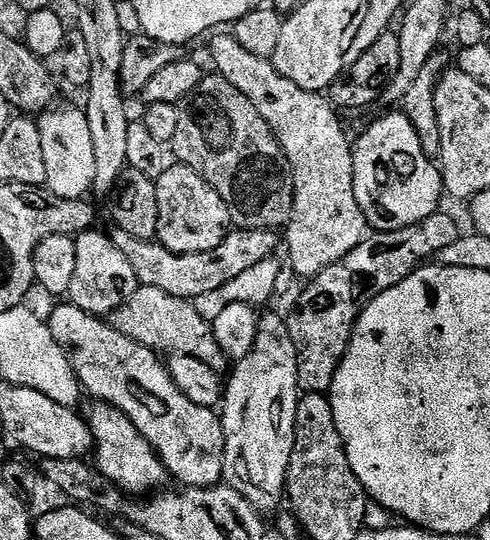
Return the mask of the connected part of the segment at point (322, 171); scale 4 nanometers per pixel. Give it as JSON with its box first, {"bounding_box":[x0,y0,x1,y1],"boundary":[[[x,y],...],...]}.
{"bounding_box":[212,32,370,279],"boundary":[[[217,32],[212,39],[212,61],[216,64],[215,72],[230,83],[234,83],[234,87],[238,87],[238,91],[242,91],[242,95],[246,95],[246,99],[250,99],[254,107],[258,107],[258,115],[266,119],[270,131],[274,131],[290,163],[294,179],[294,203],[292,218],[288,220],[286,226],[288,261],[292,264],[293,271],[298,276],[304,277],[303,279],[316,277],[322,271],[326,271],[326,267],[338,263],[338,259],[350,255],[354,247],[364,242],[370,229],[368,221],[358,207],[358,199],[354,199],[353,142],[350,137],[348,141],[348,133],[340,122],[341,114],[323,92],[311,93],[298,87],[298,83],[290,83],[286,75],[282,75],[274,68],[269,58],[250,55],[250,51],[246,51],[246,47],[242,47],[242,43],[238,43],[238,39],[231,32]]]}

